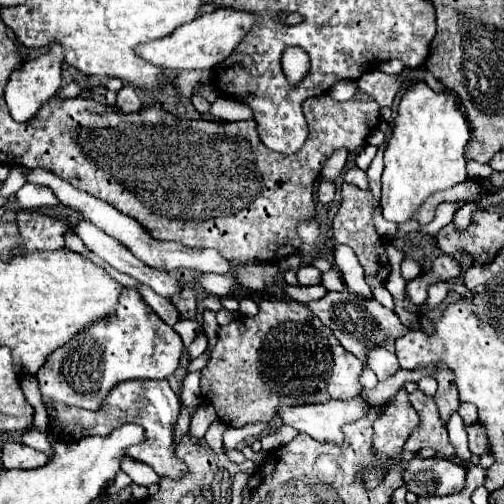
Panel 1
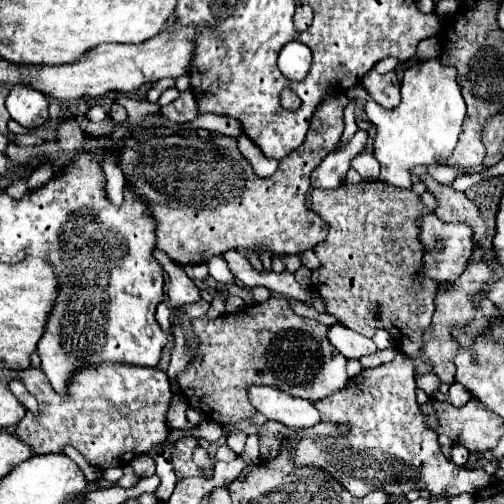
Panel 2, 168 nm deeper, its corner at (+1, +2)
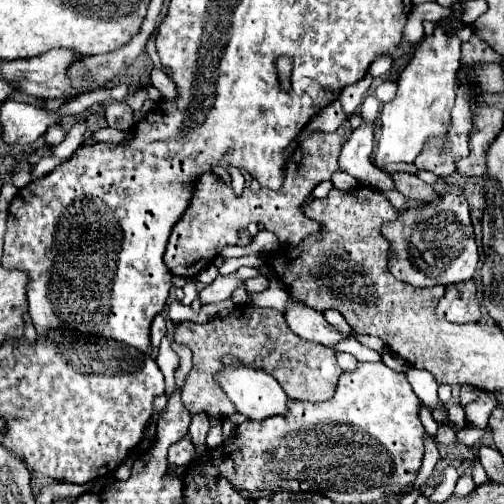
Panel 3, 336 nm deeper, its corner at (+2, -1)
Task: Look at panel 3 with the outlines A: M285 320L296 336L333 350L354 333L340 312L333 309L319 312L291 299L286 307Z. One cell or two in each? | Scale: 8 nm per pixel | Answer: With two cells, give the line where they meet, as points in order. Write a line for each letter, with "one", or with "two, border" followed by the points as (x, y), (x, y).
A: two, border (323, 312), (322, 315), (346, 336)

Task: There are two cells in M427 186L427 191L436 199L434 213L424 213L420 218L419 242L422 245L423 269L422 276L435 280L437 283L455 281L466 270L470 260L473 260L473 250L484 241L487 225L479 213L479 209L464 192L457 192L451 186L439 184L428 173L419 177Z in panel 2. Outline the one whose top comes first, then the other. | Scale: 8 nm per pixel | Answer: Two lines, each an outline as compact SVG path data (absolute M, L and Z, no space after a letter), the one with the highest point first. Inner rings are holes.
M428 173L419 177L419 180L427 186L427 191L436 199L434 214L443 222L468 222L474 231L474 243L484 241L487 225L479 213L479 209L464 192L457 192L451 186L439 184Z
M426 212L420 218L418 239L423 250L422 276L437 283L457 280L466 270L469 261L473 260L473 250L478 250L478 245L474 243L473 228L468 222L443 222L434 213Z

